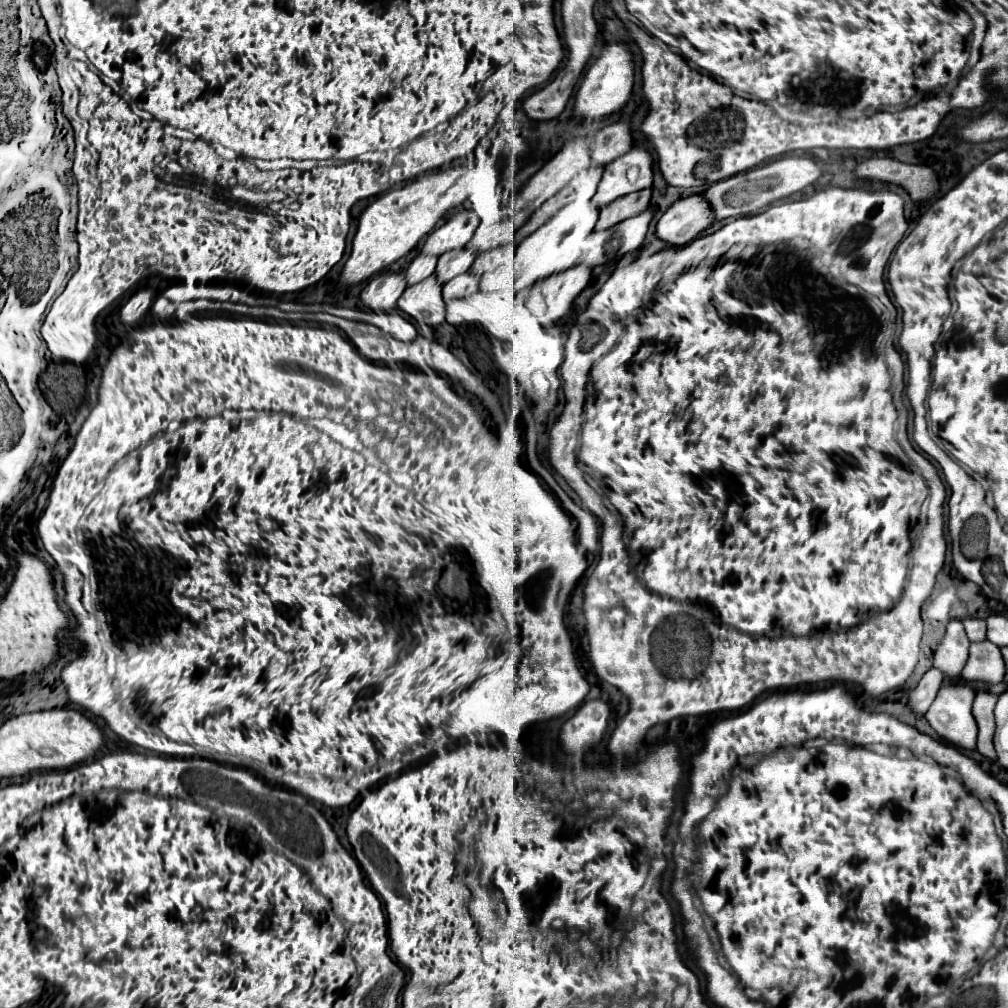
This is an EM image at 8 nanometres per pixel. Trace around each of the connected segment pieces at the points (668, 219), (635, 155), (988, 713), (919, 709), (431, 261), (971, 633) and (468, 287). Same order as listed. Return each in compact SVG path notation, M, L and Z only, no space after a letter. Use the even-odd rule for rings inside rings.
M702 194L674 202L656 224L656 238L668 246L684 246L706 230L714 218Z
M632 146L630 152L604 168L592 204L600 210L608 206L608 202L644 188L652 188L652 156L644 148Z
M978 692L974 700L972 714L978 722L978 752L990 760L996 760L996 750L994 750L994 706L996 706L994 694L988 692Z
M936 668L928 670L922 676L922 680L918 682L918 686L908 694L908 706L910 706L910 710L916 712L916 714L920 714L920 716L924 716L926 710L930 708L930 704L934 702L936 694L940 690L942 680L944 680L944 676L942 676L940 670L936 670Z
M418 256L406 272L406 286L414 286L422 278L428 278L430 274L434 274L436 262L438 262L436 256Z
M966 618L964 622L966 628L966 636L970 638L970 642L982 642L986 638L986 622L980 618Z
M470 272L452 278L452 282L448 282L448 284L442 288L442 298L444 298L444 302L454 300L454 298L468 298L472 292L476 292L478 282L480 282L480 278L478 278L478 276L472 276Z

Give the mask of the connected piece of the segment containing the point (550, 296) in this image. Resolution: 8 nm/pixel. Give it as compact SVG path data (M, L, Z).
M574 266L562 274L554 274L542 282L542 296L546 302L546 314L538 318L544 328L556 326L564 316L570 314L576 296L588 286L590 268Z

